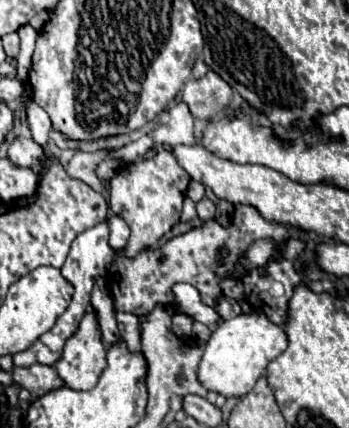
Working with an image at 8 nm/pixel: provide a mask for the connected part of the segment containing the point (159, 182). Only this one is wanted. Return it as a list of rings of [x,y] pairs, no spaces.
[[[166,149],[158,151],[152,159],[140,159],[132,165],[126,165],[120,171],[120,175],[112,179],[110,211],[122,217],[132,229],[128,245],[124,247],[124,253],[128,257],[150,247],[152,243],[158,243],[158,239],[170,233],[170,229],[180,221],[182,201],[186,197],[188,183],[190,183],[190,175],[176,163],[174,155]]]

